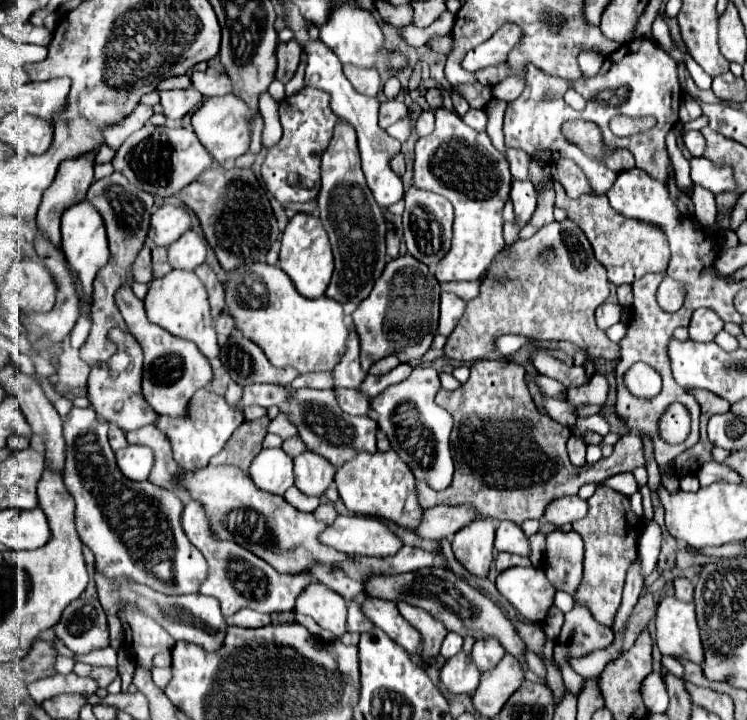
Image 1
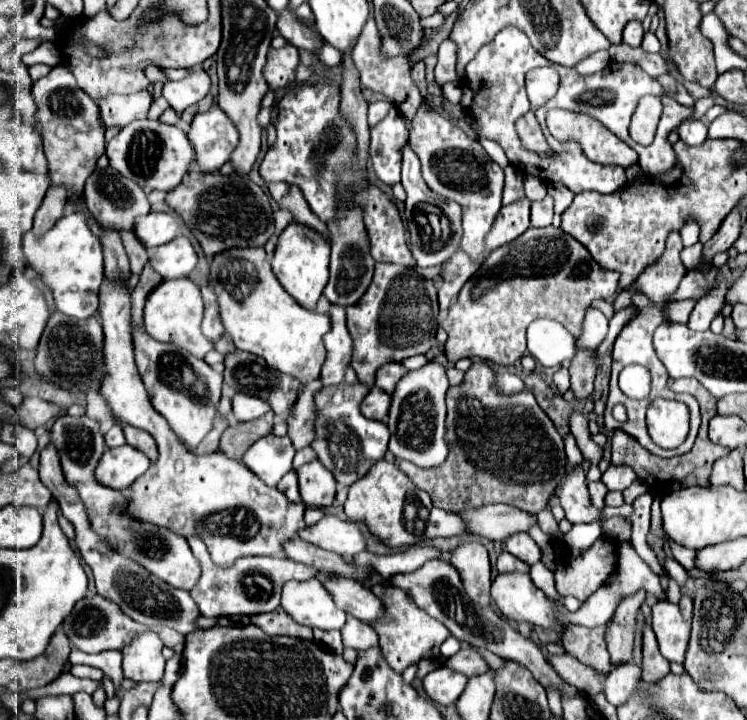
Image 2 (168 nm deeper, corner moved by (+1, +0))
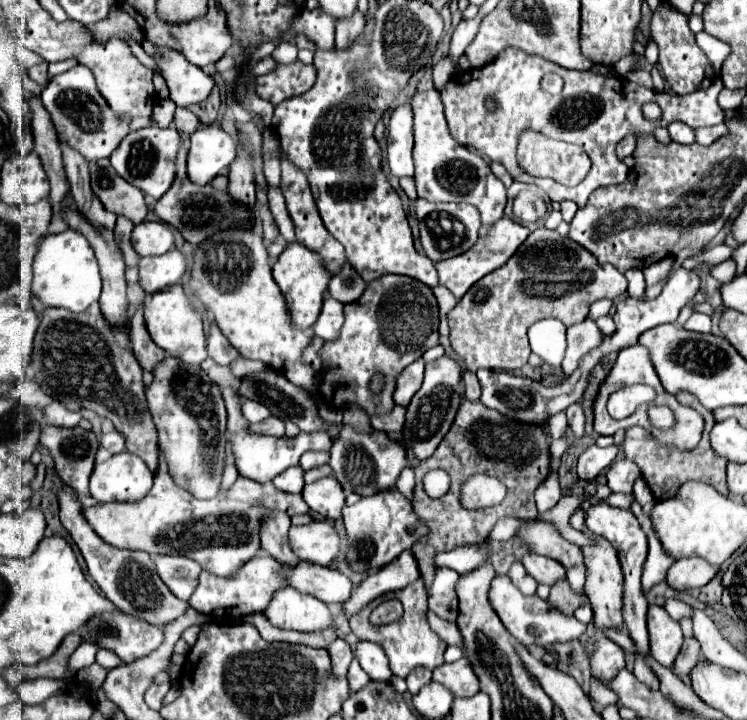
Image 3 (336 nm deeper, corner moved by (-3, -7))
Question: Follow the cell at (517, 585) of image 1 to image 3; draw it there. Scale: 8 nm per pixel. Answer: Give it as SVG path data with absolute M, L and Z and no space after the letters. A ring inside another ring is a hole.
M496 576L490 584L490 592L488 592L488 600L494 608L494 612L498 614L498 618L502 620L502 624L506 626L506 630L522 644L522 646L552 646L552 644L560 644L560 642L570 642L576 640L584 634L586 624L578 622L574 616L564 616L560 612L556 612L546 600L540 600L536 594L534 596L524 596L508 576Z

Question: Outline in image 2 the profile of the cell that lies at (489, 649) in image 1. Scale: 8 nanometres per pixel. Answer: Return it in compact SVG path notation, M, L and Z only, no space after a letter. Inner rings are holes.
M462 647L454 657L450 657L446 661L448 667L452 667L454 671L466 675L466 677L476 677L476 675L482 675L486 671L490 671L486 659L472 647Z

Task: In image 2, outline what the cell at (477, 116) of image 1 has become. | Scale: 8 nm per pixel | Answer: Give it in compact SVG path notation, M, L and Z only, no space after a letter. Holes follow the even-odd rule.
M476 131L476 139L480 141L480 145L486 149L486 153L490 155L490 159L492 161L496 161L500 167L504 167L504 165L508 165L508 159L506 159L506 155L504 155L504 151L502 151L502 147L498 145L498 143L494 143L494 141L490 141L490 139L484 139L484 137L480 137L480 133Z

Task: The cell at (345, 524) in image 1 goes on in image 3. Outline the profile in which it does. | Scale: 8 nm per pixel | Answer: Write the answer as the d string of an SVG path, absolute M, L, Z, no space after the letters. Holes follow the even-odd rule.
M314 520L308 526L292 526L288 538L298 558L320 566L328 566L338 554L336 528L322 520Z

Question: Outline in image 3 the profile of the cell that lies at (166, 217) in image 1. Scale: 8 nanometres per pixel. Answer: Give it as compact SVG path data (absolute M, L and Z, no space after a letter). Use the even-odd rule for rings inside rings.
M142 222L134 226L132 246L140 256L158 256L174 246L172 228L166 222Z

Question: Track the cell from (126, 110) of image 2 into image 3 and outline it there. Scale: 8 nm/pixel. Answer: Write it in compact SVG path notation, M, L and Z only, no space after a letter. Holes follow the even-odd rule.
M42 6L38 8L34 12L34 28L30 26L26 28L30 36L26 48L40 54L46 62L60 62L66 58L76 58L80 64L88 66L96 78L100 94L108 100L110 108L116 114L146 116L146 118L152 114L152 106L154 106L152 72L130 52L124 40L120 40L118 36L112 36L106 42L92 40L92 32L88 32L88 28L83 24L72 20L58 23L50 18L50 14Z

